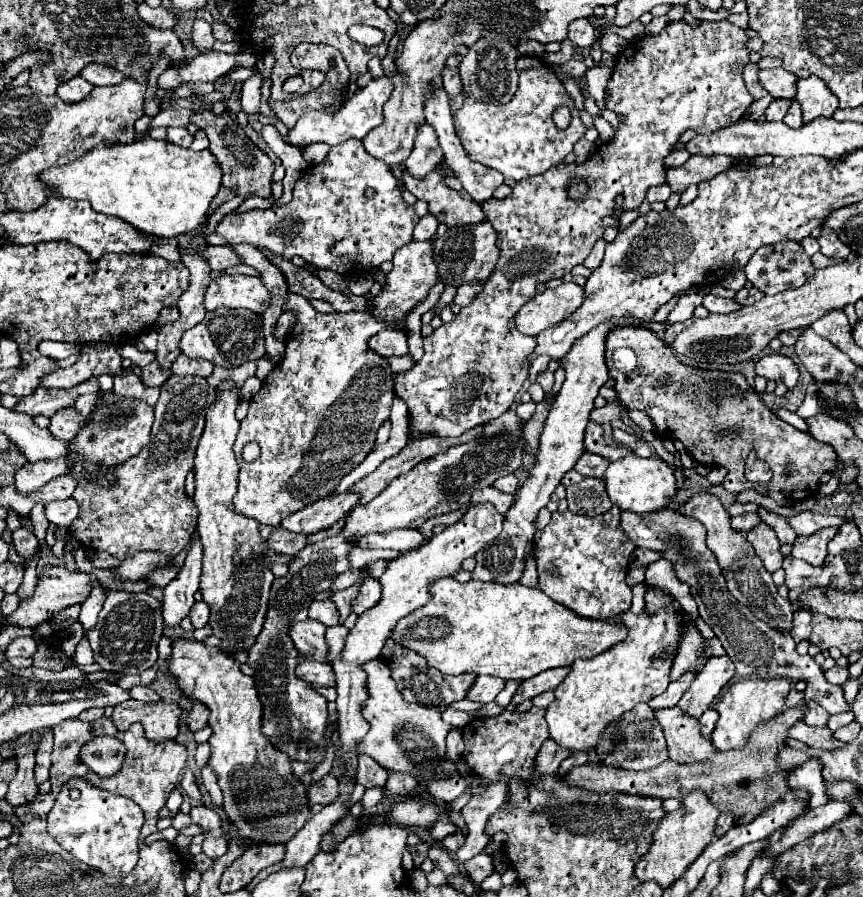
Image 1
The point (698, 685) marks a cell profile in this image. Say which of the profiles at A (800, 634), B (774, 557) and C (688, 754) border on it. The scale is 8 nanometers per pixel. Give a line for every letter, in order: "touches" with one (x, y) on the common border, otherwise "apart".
A: apart
B: apart
C: touches (686, 712)

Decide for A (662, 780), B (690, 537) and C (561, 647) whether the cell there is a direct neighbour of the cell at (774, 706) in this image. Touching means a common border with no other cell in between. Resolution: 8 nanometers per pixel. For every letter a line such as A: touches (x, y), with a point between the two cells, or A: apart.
A: touches (752, 732)
B: touches (767, 677)
C: apart

